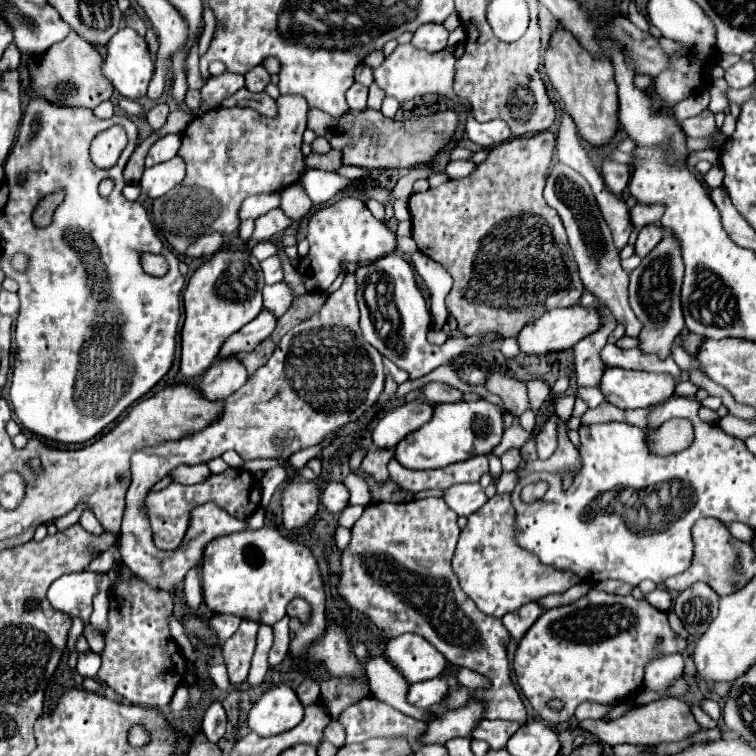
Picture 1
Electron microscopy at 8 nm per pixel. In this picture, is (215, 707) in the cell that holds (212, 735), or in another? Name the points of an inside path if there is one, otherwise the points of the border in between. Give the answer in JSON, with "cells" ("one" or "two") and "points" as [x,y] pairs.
{"cells":"one","points":[[210,734]]}

